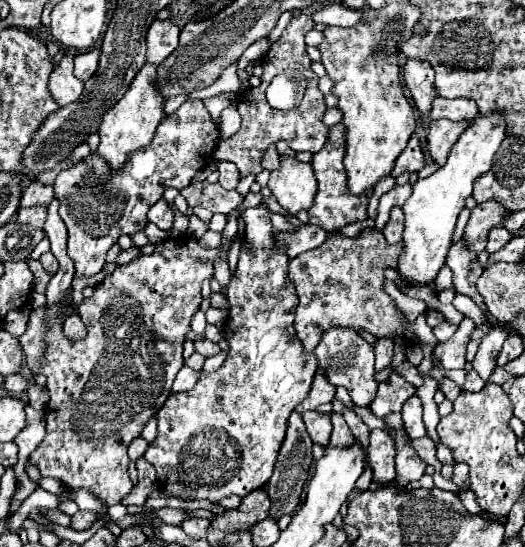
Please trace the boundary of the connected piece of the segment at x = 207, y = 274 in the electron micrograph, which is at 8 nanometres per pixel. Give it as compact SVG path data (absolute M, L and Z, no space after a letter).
M183 234L157 244L153 254L141 254L129 264L119 266L95 288L91 298L81 302L79 314L87 326L87 338L81 342L67 340L61 324L57 324L57 328L45 328L41 308L31 312L27 330L19 342L29 370L47 376L47 388L51 394L45 408L47 436L29 456L29 462L37 466L43 476L61 480L69 490L87 488L107 508L121 504L121 500L131 492L133 482L127 472L127 446L141 434L147 420L165 404L173 378L183 366L183 342L185 334L191 330L191 318L201 306L201 284L213 280L217 258L227 254L235 242L239 242L241 248L247 248L245 238L241 236L235 236L229 244L219 248L203 248L197 238Z

